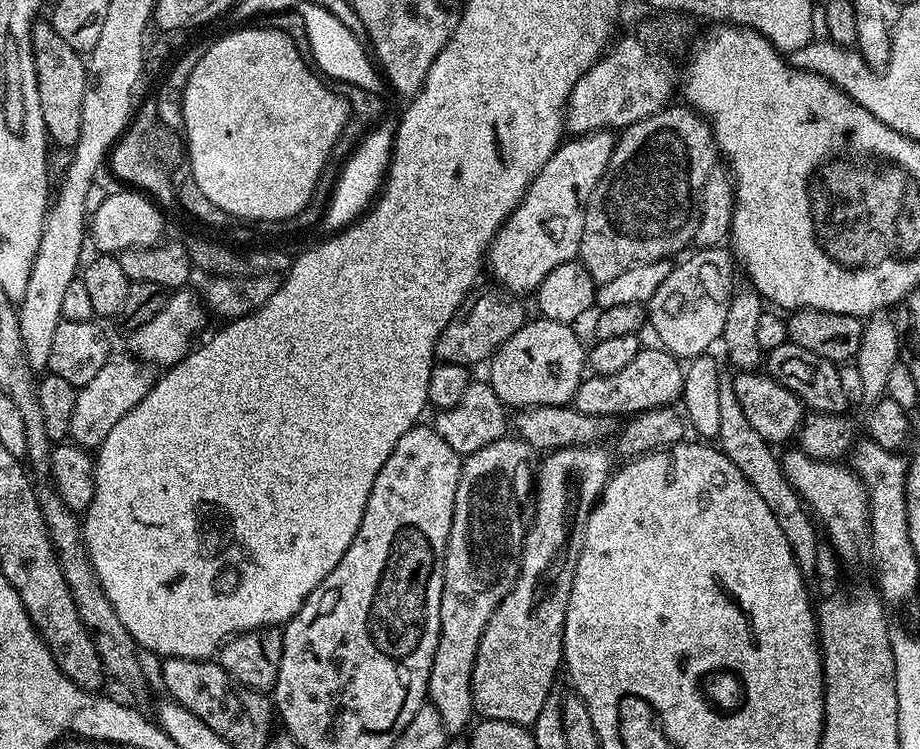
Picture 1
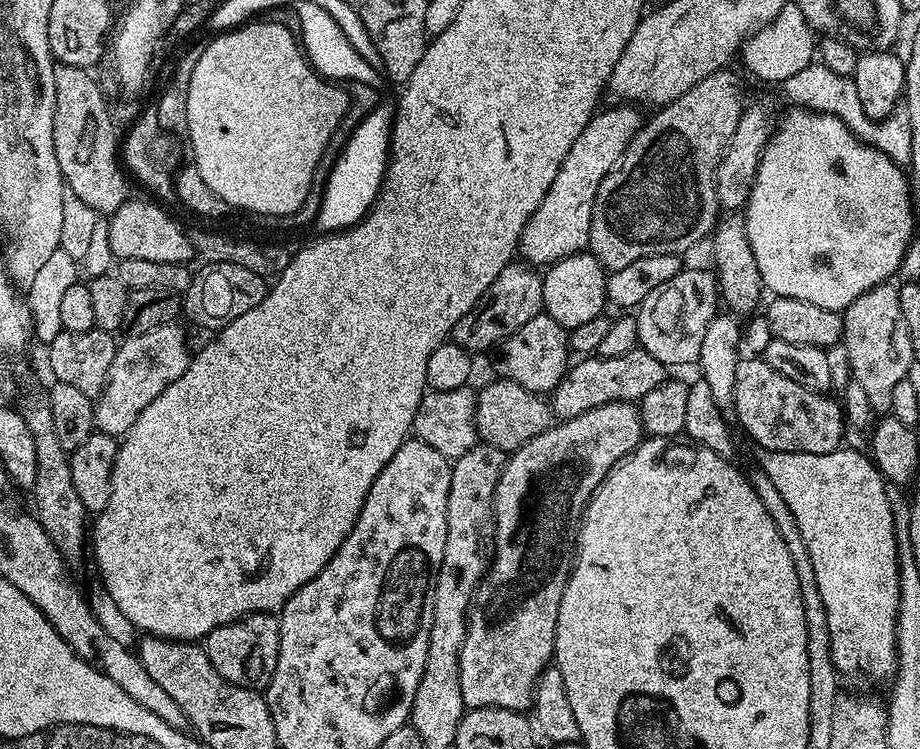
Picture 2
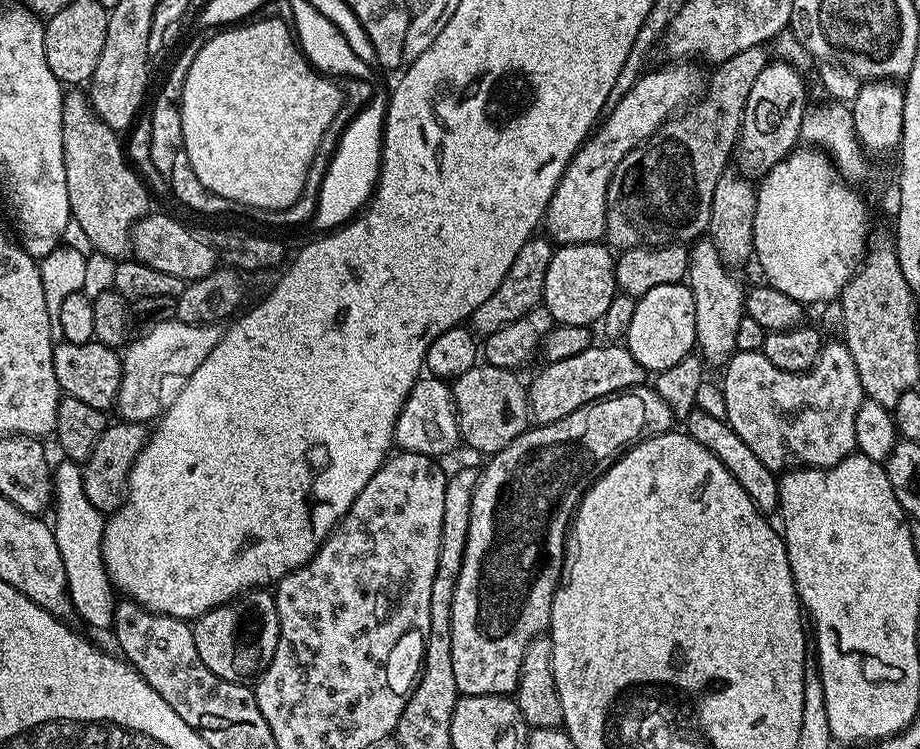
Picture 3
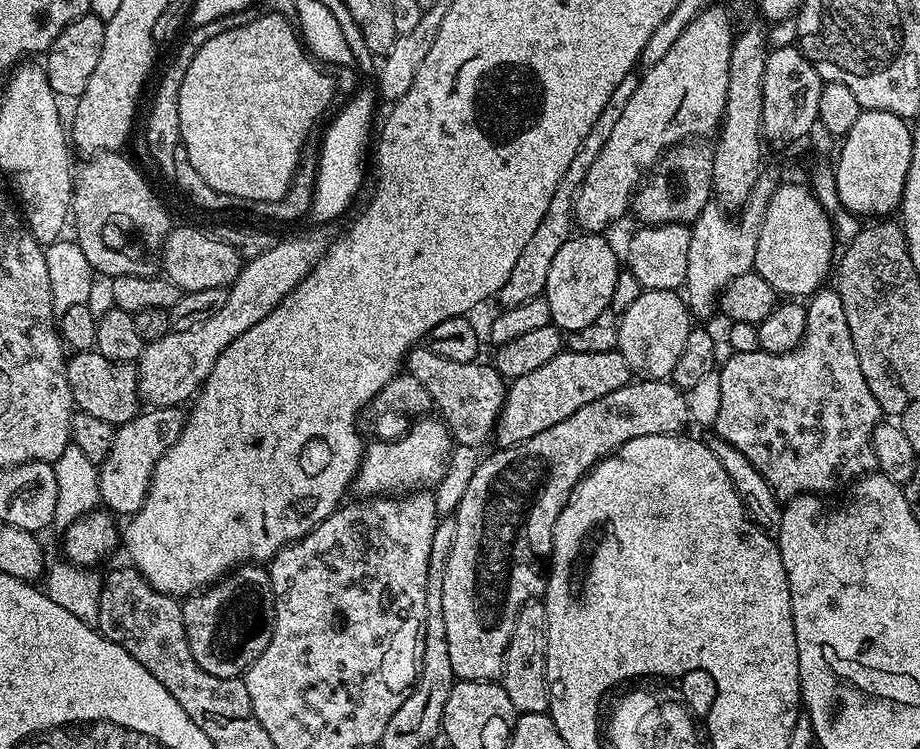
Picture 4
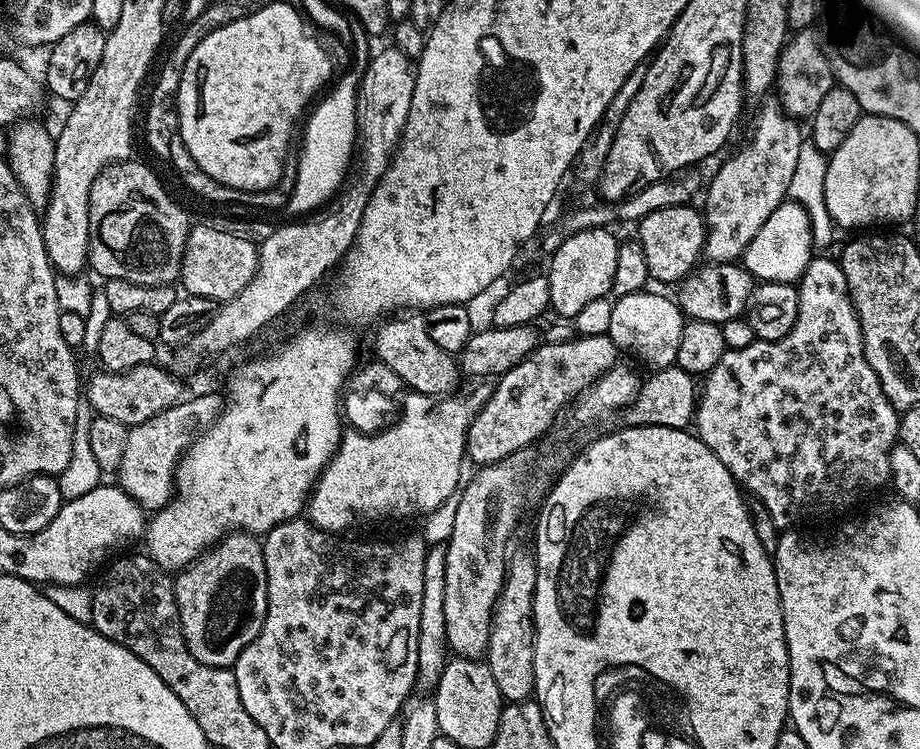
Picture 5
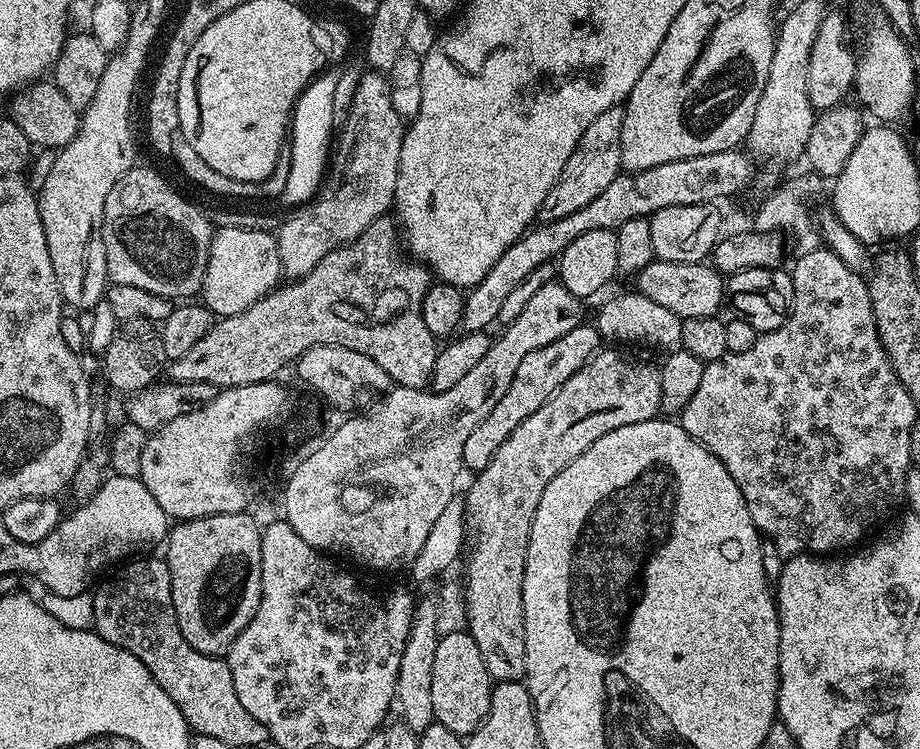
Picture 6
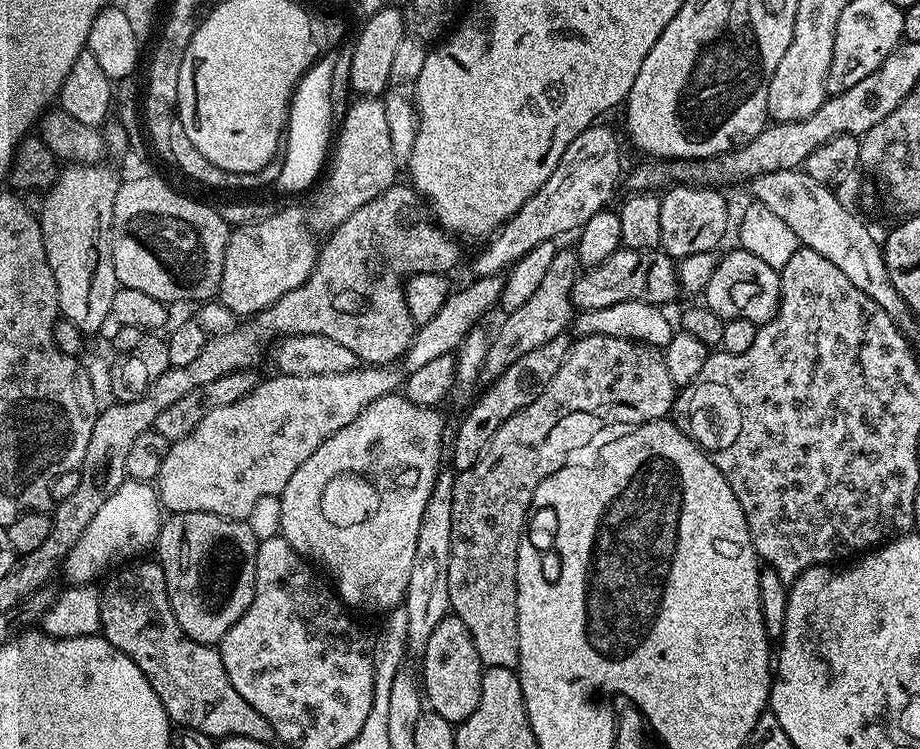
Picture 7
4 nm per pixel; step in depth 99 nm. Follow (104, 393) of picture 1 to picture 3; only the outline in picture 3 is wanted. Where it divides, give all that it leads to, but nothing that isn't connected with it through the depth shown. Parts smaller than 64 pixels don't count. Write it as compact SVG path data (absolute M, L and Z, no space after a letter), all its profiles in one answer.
M173 318L161 324L152 325L140 334L136 341L133 339L122 352L122 382L114 405L115 411L120 411L119 419L129 420L135 424L155 421L165 408L172 405L174 398L178 396L182 386L190 378L190 374L194 374L194 370L198 370L198 366L206 362L206 354L210 354L210 350L218 346L221 335L221 329L215 324L187 324Z

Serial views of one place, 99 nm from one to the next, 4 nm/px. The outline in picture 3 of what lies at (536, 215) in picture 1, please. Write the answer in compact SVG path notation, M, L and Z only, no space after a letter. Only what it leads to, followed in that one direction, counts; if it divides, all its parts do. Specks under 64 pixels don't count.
M672 62L667 66L669 68L660 68L657 72L648 70L640 76L618 106L603 117L599 127L572 155L564 177L550 198L546 213L547 235L557 245L595 244L605 239L608 187L618 162L622 162L630 150L645 144L664 123L679 113L676 111L683 104L690 103L692 99L693 103L703 93L706 76L695 68L695 63Z

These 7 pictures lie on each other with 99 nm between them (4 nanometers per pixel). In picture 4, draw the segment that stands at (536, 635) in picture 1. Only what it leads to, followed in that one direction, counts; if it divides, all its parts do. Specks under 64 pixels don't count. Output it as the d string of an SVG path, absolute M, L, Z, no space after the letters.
M644 378L639 382L641 384L635 384L635 382L624 384L618 390L614 390L610 394L582 406L582 410L574 410L574 414L570 414L570 418L562 418L562 422L558 422L558 426L550 426L546 430L542 430L542 434L534 434L534 438L530 438L521 444L515 444L512 448L500 448L496 450L493 456L486 457L485 455L479 461L477 469L474 470L474 476L470 479L470 483L467 484L466 492L462 495L461 501L458 502L454 511L456 522L454 540L445 566L445 577L442 581L443 621L446 624L447 649L449 650L450 663L453 666L453 674L456 680L495 681L503 673L504 655L508 649L510 638L516 629L516 619L525 611L524 603L527 600L534 599L535 596L537 599L544 595L546 569L549 567L552 555L552 527L554 522L558 522L558 514L568 505L570 494L578 486L578 482L584 479L601 460L611 456L617 448L621 448L626 442L630 442L630 438L670 436L683 433L687 429L684 427L688 424L688 400L684 397L687 395L681 389L667 379L649 380Z

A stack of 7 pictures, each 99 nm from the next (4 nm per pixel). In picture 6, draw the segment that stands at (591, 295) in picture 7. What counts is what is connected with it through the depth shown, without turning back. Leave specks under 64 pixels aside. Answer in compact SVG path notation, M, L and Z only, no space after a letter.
M654 258L641 272L636 273L634 288L641 296L650 298L650 302L658 302L658 306L670 310L670 314L674 314L682 322L690 318L715 316L721 311L720 303L724 300L725 277L715 267L712 269L707 268L708 266L704 262L679 264Z

